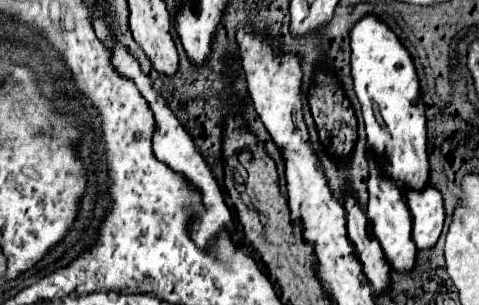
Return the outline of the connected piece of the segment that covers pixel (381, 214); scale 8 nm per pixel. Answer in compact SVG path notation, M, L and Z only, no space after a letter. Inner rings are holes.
M367 153L367 161L369 161L367 217L371 221L371 235L381 243L389 265L401 273L409 273L415 265L417 247L411 239L411 213L405 203L403 191L399 189L399 185L391 185L391 181L387 181L387 177L379 177L379 169L375 169L375 161L371 161L371 153Z

